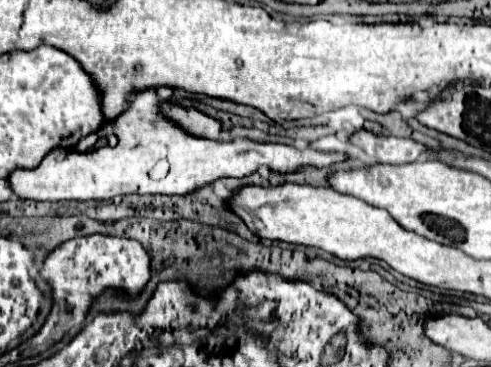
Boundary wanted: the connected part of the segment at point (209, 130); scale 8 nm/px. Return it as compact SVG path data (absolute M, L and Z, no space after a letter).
M164 103L166 113L170 113L170 117L174 117L174 121L178 121L178 125L186 125L186 129L190 129L190 133L198 133L198 137L210 137L210 139L220 139L220 123L204 113L200 113L198 109L184 109L184 107L176 107L176 105L168 105Z

